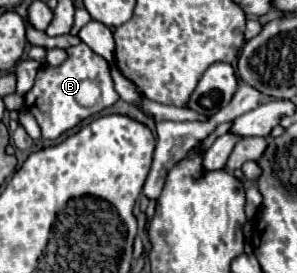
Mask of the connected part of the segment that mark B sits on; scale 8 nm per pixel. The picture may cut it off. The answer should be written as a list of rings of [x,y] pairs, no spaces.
[[[84,43],[70,47],[66,53],[68,53],[68,59],[62,65],[58,65],[58,67],[44,65],[38,71],[34,87],[24,97],[26,109],[36,117],[38,125],[42,127],[44,139],[60,137],[64,131],[72,129],[82,119],[96,115],[98,111],[102,111],[118,101],[118,93],[114,89],[110,67],[100,55],[96,55]]]

